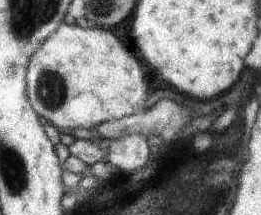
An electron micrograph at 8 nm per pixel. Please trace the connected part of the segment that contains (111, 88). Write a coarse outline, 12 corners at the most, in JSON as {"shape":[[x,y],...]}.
{"shape":[[59,25],[31,106],[63,133],[128,117],[149,90],[100,27]]}

